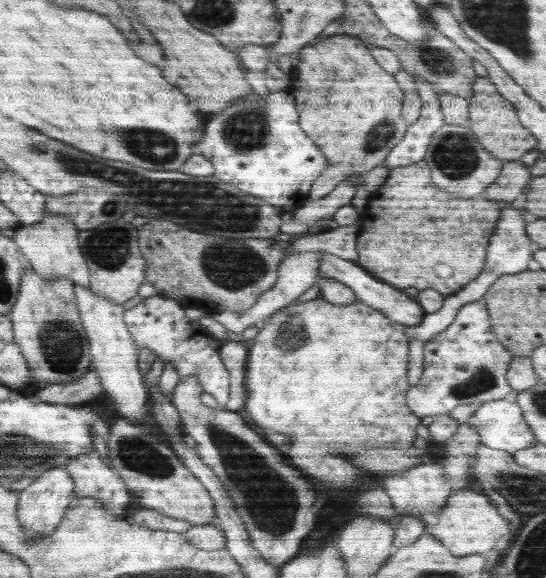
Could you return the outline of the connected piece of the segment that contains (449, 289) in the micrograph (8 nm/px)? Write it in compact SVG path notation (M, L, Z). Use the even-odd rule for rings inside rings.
M423 161L390 170L384 185L369 196L365 209L359 215L361 230L356 239L355 247L358 252L356 264L374 277L398 289L433 288L447 297L455 295L483 271L488 243L495 231L501 209L498 202L489 201L482 194L463 199L444 196L438 188L434 188L430 176L430 168Z

